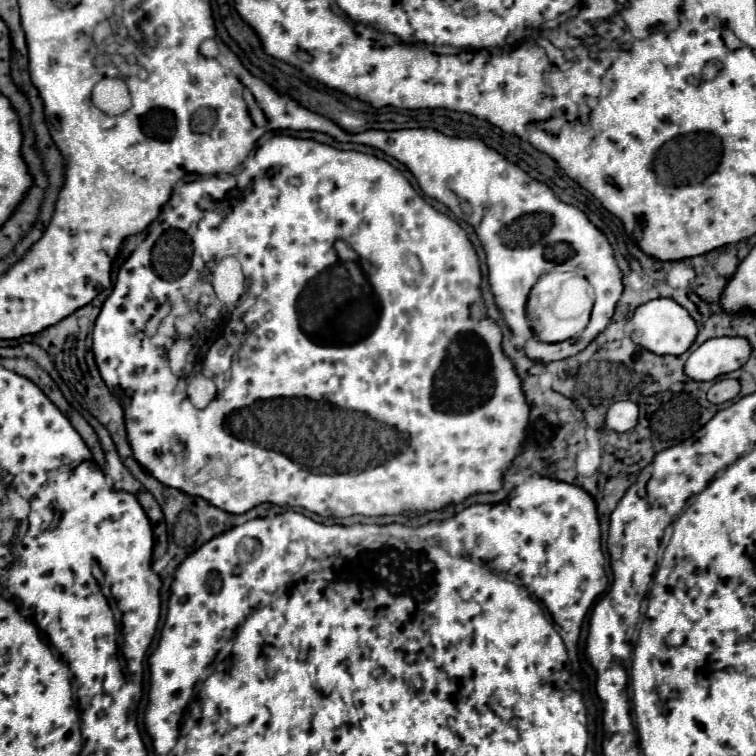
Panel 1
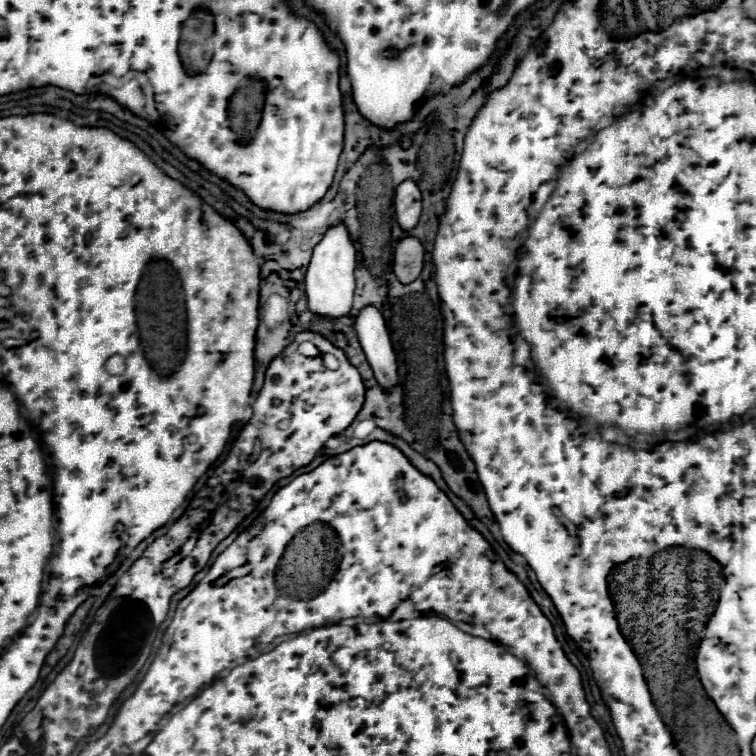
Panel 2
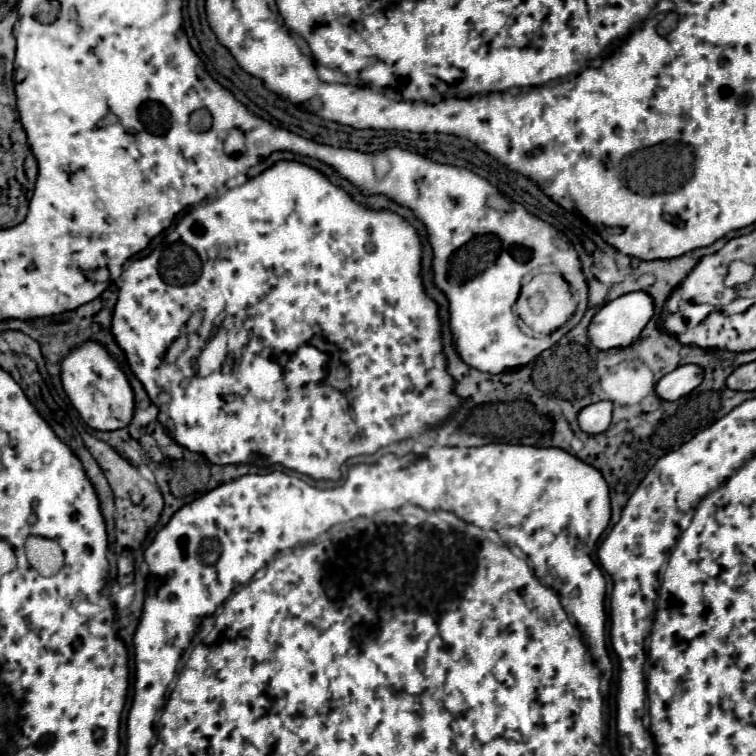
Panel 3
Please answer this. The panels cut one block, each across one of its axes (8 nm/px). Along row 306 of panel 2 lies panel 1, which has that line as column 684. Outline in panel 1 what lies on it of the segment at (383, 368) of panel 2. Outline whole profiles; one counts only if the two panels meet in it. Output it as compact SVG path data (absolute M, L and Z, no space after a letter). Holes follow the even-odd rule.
M712 338L700 344L684 364L684 374L696 382L708 382L738 370L750 356L746 338Z

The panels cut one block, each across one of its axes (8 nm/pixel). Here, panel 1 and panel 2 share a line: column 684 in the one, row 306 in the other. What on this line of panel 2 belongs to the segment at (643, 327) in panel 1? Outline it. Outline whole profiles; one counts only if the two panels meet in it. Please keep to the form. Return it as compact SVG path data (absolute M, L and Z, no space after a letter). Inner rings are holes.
M340 222L336 226L330 226L324 238L312 248L312 258L306 270L306 298L310 308L322 316L346 316L352 308L354 300L354 268L356 268L356 250L352 244L352 238L348 234L348 228Z

